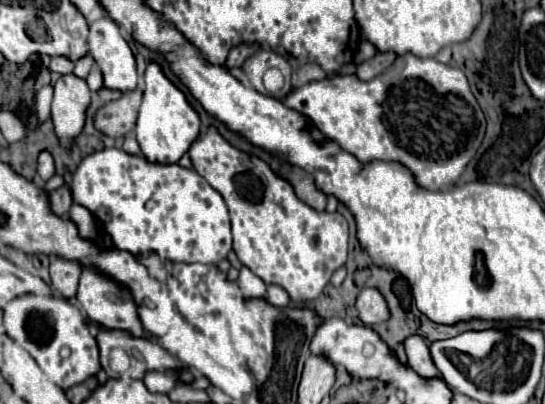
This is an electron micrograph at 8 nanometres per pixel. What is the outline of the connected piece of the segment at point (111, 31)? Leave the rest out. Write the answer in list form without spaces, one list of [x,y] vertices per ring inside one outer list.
[[[108,18],[92,22],[88,50],[102,70],[106,88],[120,92],[130,92],[136,88],[136,60],[128,42],[122,38],[118,24],[112,24]]]

